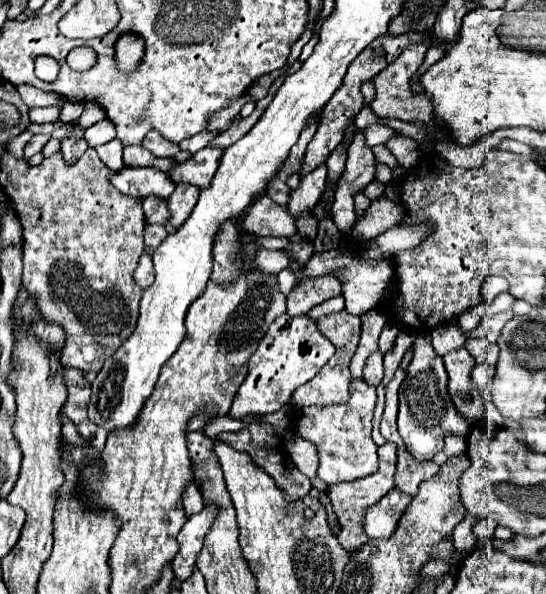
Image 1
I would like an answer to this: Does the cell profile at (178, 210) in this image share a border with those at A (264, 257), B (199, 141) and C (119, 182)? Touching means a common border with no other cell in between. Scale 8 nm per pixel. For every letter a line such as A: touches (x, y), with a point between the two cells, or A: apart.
A: apart
B: apart
C: touches (171, 193)

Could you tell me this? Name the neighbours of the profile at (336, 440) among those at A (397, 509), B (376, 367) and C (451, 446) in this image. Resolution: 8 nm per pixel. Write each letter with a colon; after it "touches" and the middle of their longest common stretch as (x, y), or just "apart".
A: apart
B: touches (369, 383)
C: apart

